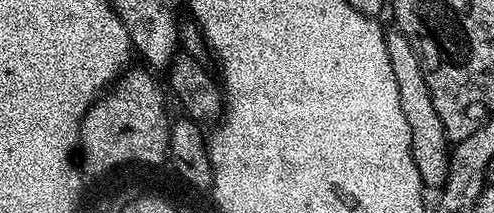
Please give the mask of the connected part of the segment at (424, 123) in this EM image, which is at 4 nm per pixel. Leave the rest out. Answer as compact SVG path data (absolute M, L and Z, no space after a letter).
M386 31L385 45L387 59L391 62L391 74L395 74L395 87L399 90L399 107L403 109L403 118L407 118L407 130L411 130L411 158L419 170L419 178L426 189L440 189L449 173L449 153L451 141L443 130L443 121L435 111L435 102L431 102L431 90L427 90L427 78L423 78L423 66L411 47L411 42L402 32Z

